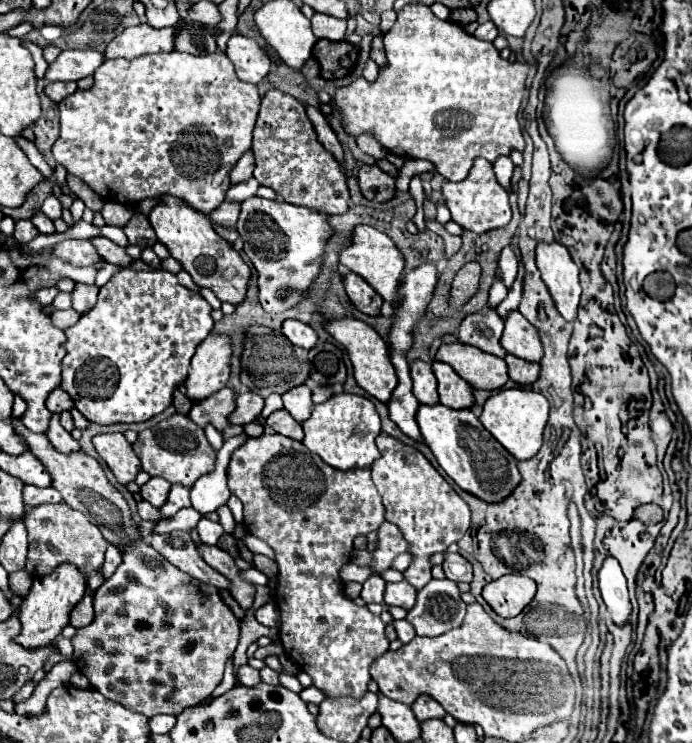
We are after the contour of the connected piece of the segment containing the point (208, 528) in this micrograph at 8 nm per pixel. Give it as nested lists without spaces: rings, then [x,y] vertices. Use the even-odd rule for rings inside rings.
[[[201,518],[197,524],[197,532],[199,532],[199,540],[203,544],[217,544],[219,536],[223,534],[223,528],[219,522],[211,522],[207,518]]]

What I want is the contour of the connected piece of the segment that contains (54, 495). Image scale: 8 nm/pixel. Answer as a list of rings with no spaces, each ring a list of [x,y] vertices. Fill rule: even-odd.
[[[25,486],[23,488],[23,500],[27,508],[39,506],[39,504],[55,504],[61,502],[61,494],[53,488],[37,488],[37,486]]]

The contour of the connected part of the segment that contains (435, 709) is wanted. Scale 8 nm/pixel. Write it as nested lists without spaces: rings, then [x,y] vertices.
[[[421,694],[421,696],[415,700],[415,704],[411,706],[411,710],[415,712],[415,718],[417,718],[419,722],[429,720],[429,718],[445,718],[443,706],[439,706],[439,704],[435,702],[435,698],[431,698],[429,694],[427,694],[427,696]]]

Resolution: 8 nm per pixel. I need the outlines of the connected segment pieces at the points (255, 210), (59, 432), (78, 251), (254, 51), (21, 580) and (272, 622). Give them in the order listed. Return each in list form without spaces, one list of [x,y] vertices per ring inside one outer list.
[[[251,196],[241,202],[239,222],[235,226],[241,240],[245,242],[245,254],[257,270],[257,286],[259,286],[259,302],[265,312],[285,312],[287,308],[299,302],[299,294],[305,292],[311,280],[319,272],[319,264],[323,260],[323,244],[331,236],[331,228],[327,226],[327,216],[321,212],[313,212],[309,208],[299,208],[287,204],[283,200],[267,200],[259,196]]]
[[[53,414],[51,416],[51,420],[49,420],[49,428],[47,428],[47,438],[49,438],[49,442],[57,448],[57,450],[61,450],[61,452],[75,452],[75,450],[79,450],[79,442],[75,442],[73,438],[71,438],[71,434],[67,432],[67,430],[63,430],[63,426],[61,426],[61,422],[59,422],[59,414]]]
[[[63,240],[53,246],[53,256],[73,266],[91,266],[101,260],[89,240]]]
[[[233,34],[227,42],[225,54],[233,62],[235,72],[239,76],[239,80],[243,80],[243,82],[259,84],[269,72],[271,62],[253,38]]]
[[[25,570],[9,574],[9,586],[11,586],[11,592],[15,592],[19,596],[27,596],[27,592],[31,588],[31,574],[27,574]]]
[[[267,602],[265,606],[261,606],[257,612],[255,612],[255,618],[257,622],[261,622],[263,626],[269,626],[269,628],[277,628],[279,626],[279,608],[275,602]]]

